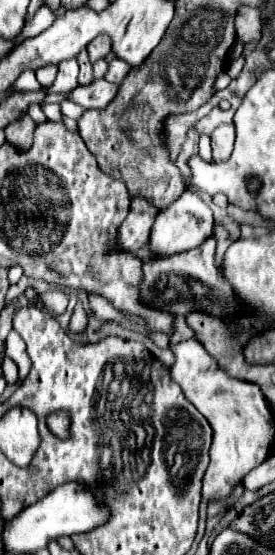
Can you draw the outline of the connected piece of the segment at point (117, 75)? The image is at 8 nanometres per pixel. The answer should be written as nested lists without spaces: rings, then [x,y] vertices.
[[[114,58],[110,64],[108,64],[108,70],[106,70],[106,80],[108,82],[114,82],[114,84],[120,84],[124,80],[124,76],[128,74],[130,66],[126,62],[122,62],[120,58]]]

